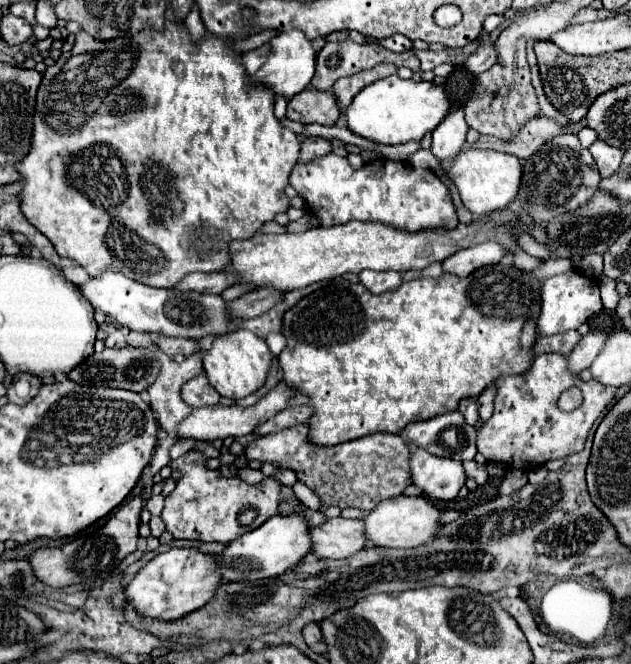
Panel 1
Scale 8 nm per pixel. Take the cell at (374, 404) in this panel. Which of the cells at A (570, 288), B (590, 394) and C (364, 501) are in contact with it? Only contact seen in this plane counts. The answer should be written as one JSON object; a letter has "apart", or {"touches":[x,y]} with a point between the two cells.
{"A":{"touches":[540,308]},"B":{"touches":[516,374]},"C":{"touches":[345,441]}}

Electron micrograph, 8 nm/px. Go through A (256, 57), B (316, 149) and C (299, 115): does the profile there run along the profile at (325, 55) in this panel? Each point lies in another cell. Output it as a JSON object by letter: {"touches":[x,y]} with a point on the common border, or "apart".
{"A":{"touches":[314,69]},"B":"apart","C":{"touches":[319,89]}}

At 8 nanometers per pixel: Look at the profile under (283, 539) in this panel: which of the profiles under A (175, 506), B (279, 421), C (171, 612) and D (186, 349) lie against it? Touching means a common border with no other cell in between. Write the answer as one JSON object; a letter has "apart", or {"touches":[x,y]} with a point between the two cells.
{"A":{"touches":[253,529]},"B":"apart","C":{"touches":[218,568]},"D":"apart"}

